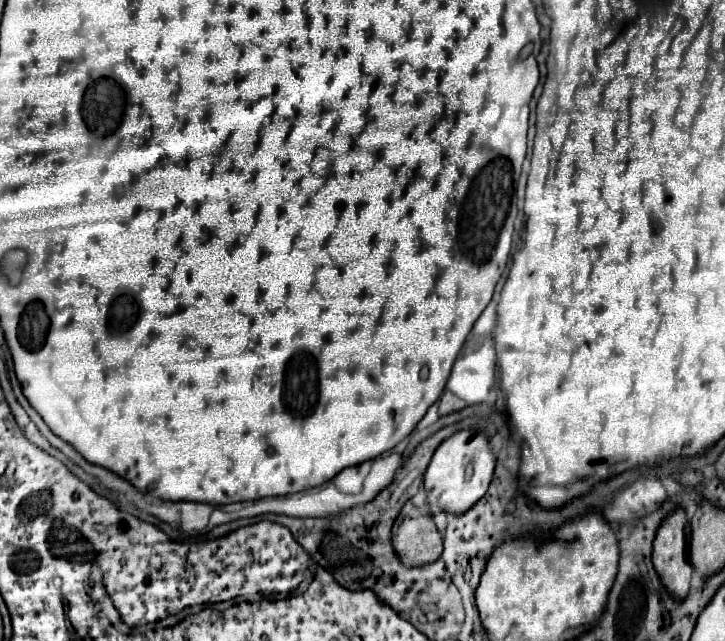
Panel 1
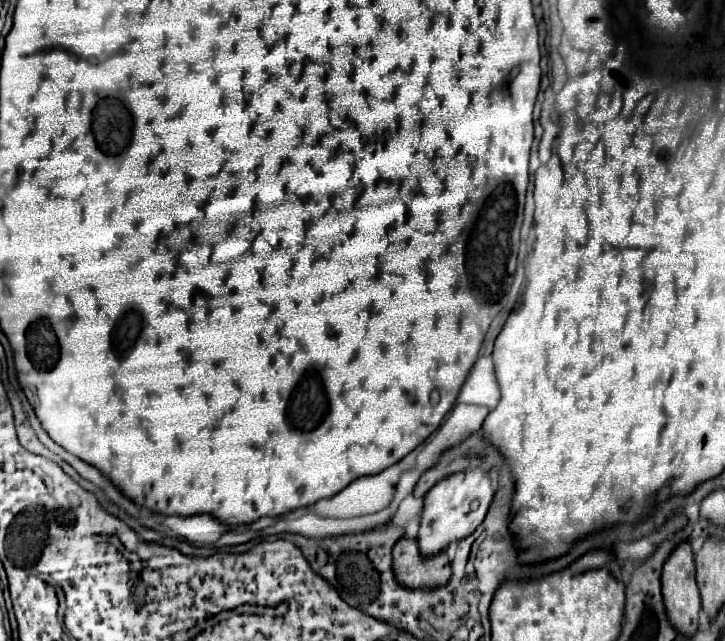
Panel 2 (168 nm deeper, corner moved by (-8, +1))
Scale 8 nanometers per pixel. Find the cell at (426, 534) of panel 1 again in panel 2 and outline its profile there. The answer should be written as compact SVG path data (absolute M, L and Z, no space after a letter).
M400 539L392 553L394 577L408 589L436 589L450 581L450 563L446 553L438 553L430 559L420 557L418 543Z

